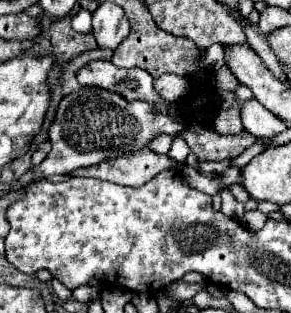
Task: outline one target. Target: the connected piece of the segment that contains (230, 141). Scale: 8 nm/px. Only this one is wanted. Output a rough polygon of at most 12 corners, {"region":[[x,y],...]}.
{"region":[[213,129],[201,133],[181,131],[199,161],[235,159],[257,139],[219,135]]}

